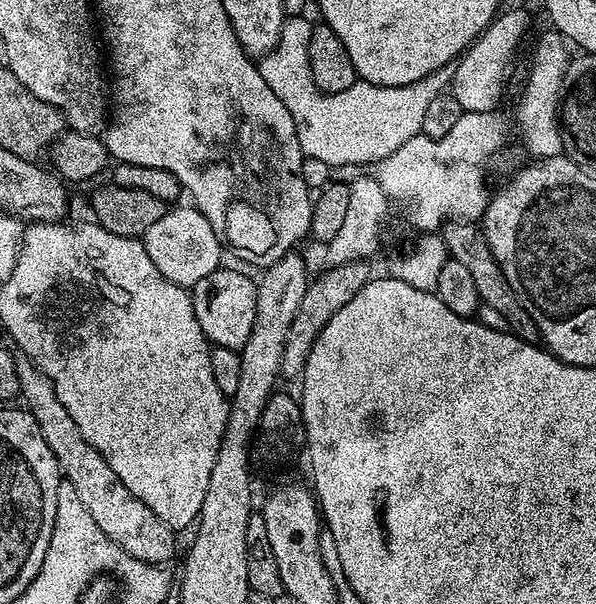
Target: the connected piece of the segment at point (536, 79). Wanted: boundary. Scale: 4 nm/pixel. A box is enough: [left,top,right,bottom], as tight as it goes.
[515,29,570,160]

